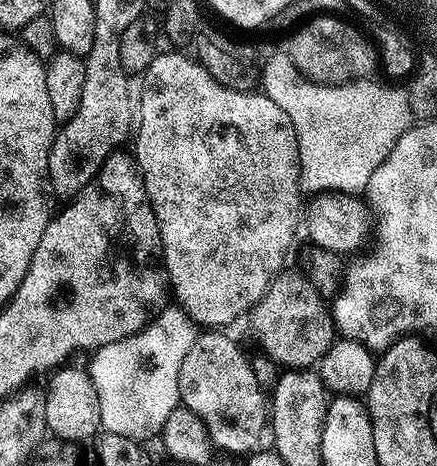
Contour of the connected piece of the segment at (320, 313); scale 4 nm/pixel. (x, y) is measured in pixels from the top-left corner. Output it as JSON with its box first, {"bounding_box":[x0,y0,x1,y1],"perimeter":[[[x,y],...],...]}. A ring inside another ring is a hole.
{"bounding_box":[246,269,334,369],"perimeter":[[[285,269],[273,277],[266,293],[252,306],[246,322],[252,326],[253,337],[264,350],[261,352],[272,363],[284,369],[312,369],[332,348],[334,324],[329,304],[314,289],[308,276],[296,271]]]}

